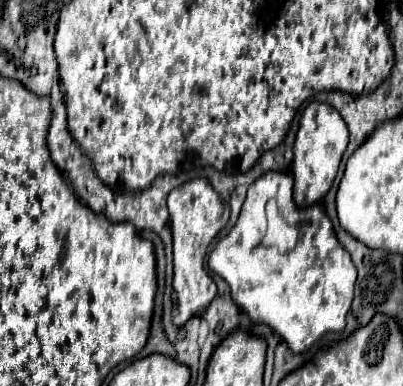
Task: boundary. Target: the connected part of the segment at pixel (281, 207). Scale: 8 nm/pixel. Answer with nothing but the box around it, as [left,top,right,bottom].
[207,171,357,353]

